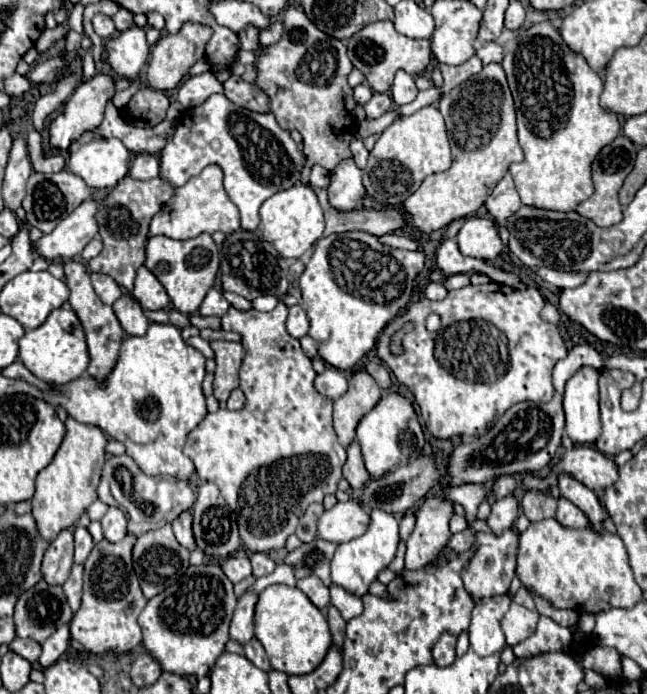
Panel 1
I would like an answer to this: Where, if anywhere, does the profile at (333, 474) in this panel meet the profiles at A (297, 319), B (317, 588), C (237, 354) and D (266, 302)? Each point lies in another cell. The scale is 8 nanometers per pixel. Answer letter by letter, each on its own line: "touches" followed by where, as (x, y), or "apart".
A: touches (286, 327)
B: apart
C: touches (241, 363)
D: touches (269, 310)

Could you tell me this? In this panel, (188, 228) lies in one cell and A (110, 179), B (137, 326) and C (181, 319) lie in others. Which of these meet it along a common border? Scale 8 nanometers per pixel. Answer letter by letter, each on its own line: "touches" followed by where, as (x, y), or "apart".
A: apart
B: apart
C: apart

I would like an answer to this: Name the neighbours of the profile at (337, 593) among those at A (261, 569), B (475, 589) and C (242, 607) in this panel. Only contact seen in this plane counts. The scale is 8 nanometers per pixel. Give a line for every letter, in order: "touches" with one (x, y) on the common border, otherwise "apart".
A: apart
B: apart
C: apart

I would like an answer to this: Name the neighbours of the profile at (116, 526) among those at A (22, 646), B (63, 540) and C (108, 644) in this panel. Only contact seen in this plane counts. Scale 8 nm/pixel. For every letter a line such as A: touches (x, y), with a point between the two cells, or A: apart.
A: apart
B: apart
C: touches (115, 542)

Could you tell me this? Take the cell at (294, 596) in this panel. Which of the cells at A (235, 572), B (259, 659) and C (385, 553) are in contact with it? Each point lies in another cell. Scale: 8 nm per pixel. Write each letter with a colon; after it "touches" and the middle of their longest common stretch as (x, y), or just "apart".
A: apart
B: touches (264, 651)
C: apart

